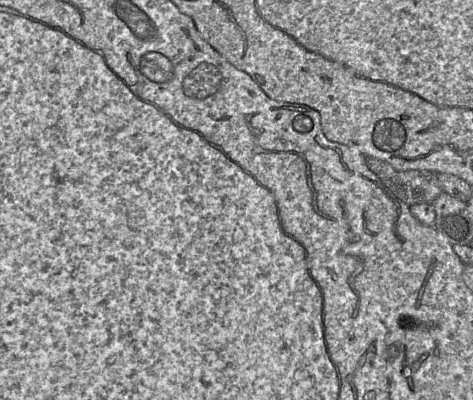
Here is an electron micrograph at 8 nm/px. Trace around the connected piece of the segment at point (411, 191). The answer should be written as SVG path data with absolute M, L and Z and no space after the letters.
M365 156L368 168L399 200L410 205L432 204L443 192L435 173L428 170L399 171L389 163Z

